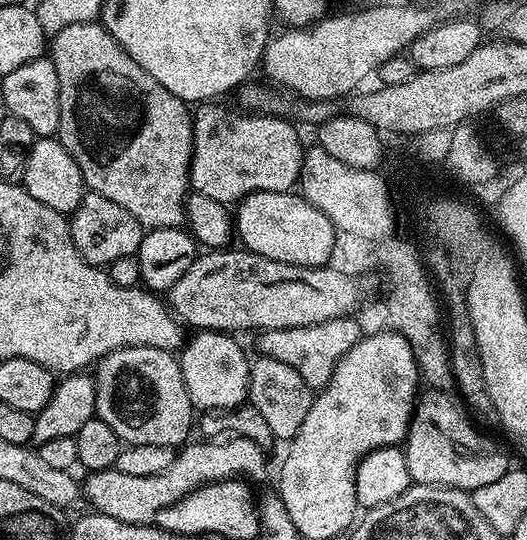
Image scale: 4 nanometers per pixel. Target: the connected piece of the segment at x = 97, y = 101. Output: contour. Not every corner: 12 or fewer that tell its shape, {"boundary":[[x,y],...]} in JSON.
{"boundary":[[98,20],[54,33],[57,140],[144,230],[180,228],[193,113]]}

